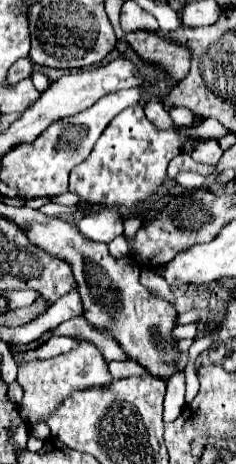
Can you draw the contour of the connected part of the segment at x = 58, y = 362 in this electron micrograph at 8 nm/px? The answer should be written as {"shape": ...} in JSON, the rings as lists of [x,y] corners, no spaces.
{"shape":[[[81,342],[79,348],[67,352],[65,356],[55,356],[51,360],[35,360],[29,364],[19,366],[17,382],[23,386],[23,400],[21,400],[21,418],[25,418],[27,424],[43,422],[51,412],[57,412],[57,406],[63,402],[67,394],[73,394],[77,390],[89,390],[89,388],[105,388],[113,382],[113,376],[107,370],[107,364],[103,362],[99,350],[91,342]]]}

